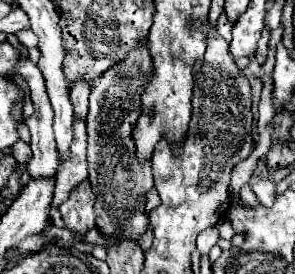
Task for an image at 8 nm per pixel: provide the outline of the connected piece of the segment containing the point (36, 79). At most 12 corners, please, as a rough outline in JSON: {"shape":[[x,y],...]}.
{"shape":[[20,57],[18,73],[28,83],[34,115],[30,129],[32,179],[58,169],[52,131],[54,111],[38,67]]}

